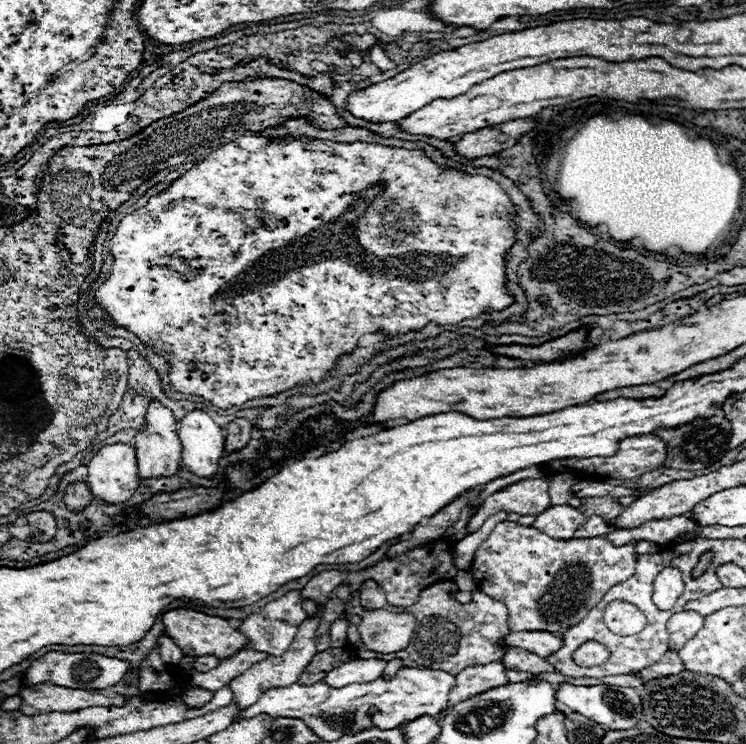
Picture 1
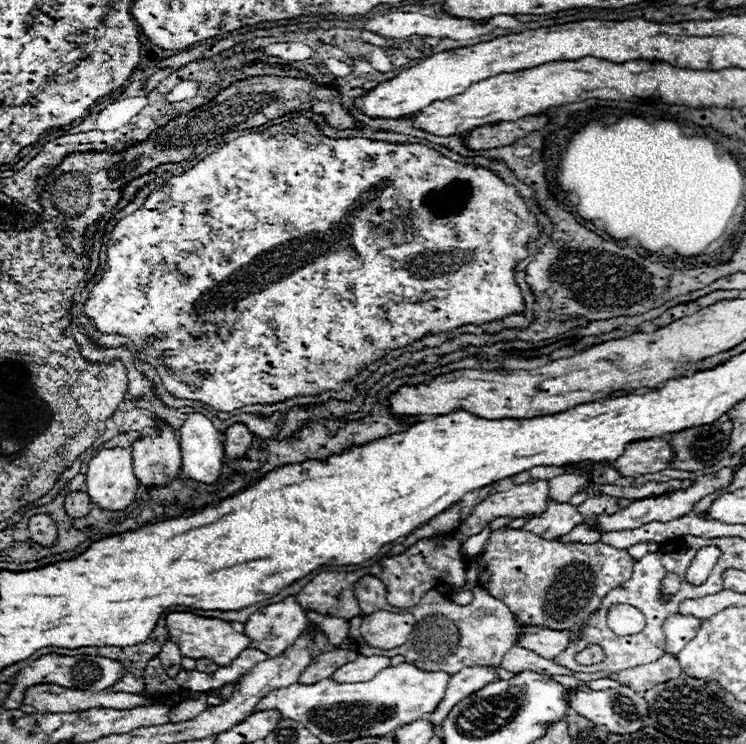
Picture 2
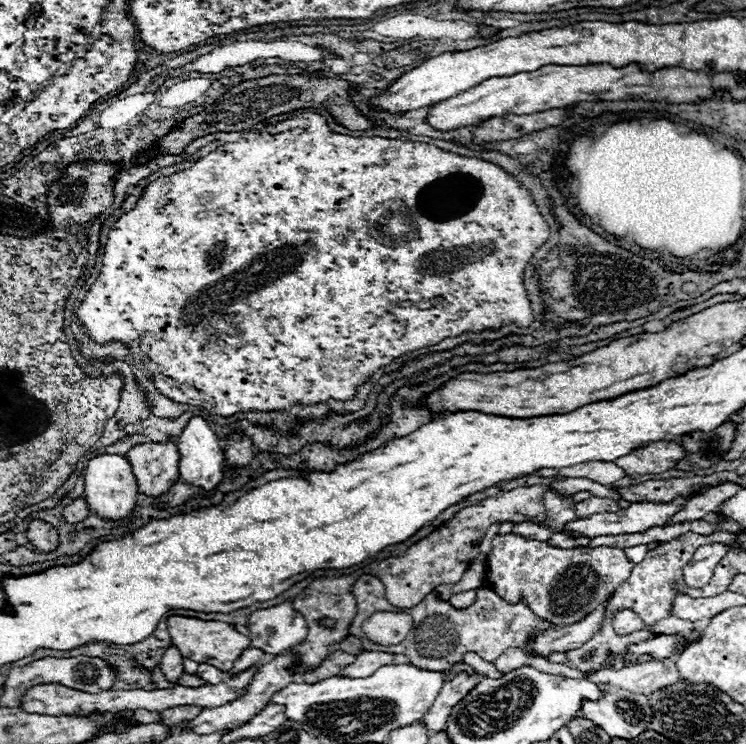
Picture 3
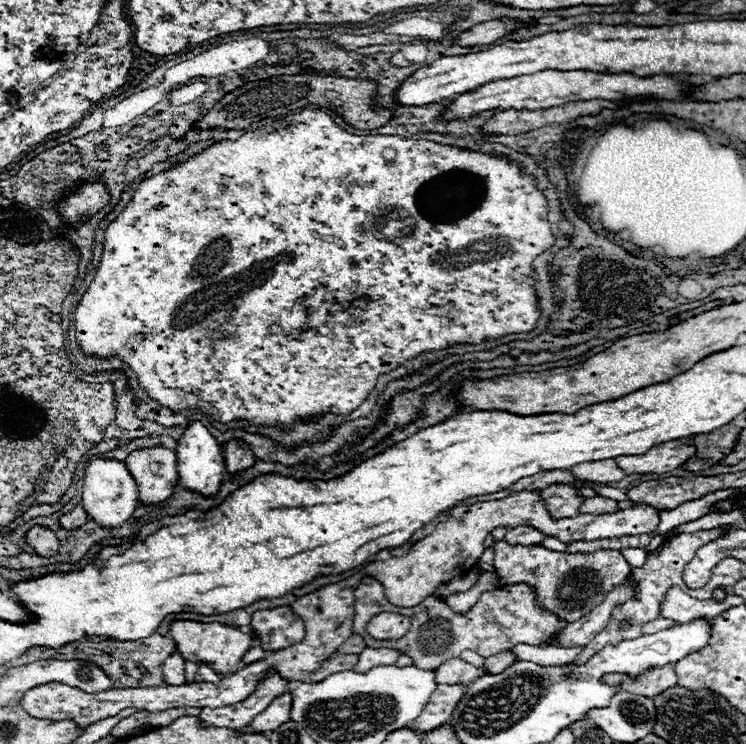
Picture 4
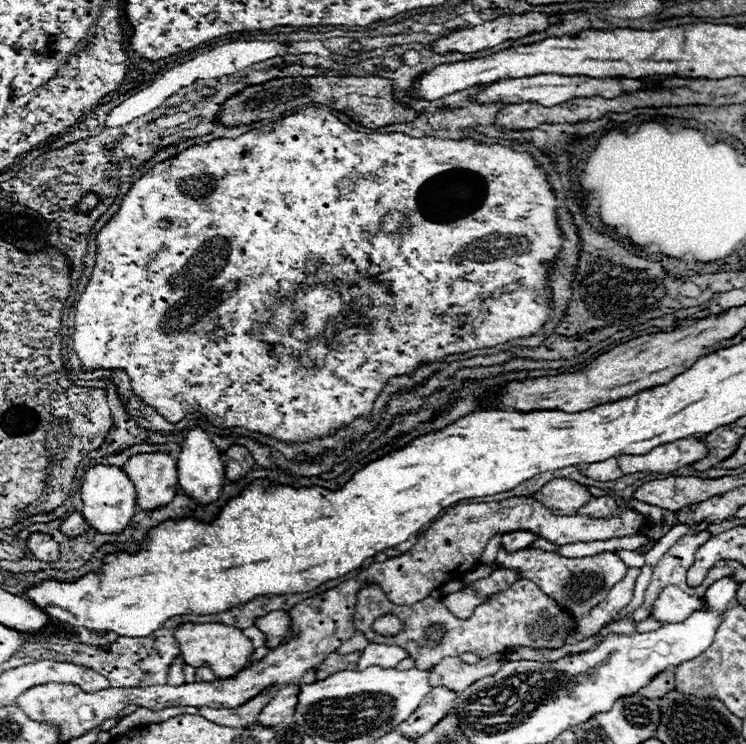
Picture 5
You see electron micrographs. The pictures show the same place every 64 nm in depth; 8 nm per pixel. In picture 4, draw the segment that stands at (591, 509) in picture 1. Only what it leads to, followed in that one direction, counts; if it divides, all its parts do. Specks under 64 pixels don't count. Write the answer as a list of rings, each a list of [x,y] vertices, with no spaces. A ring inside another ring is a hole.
[[[602,496],[586,498],[584,504],[580,506],[580,514],[608,514],[608,512],[618,512],[618,502]]]

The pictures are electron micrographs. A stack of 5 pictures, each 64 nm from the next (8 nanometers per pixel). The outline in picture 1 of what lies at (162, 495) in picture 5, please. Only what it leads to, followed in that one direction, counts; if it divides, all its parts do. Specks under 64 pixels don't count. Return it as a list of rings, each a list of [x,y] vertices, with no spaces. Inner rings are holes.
[[[152,402],[146,410],[146,422],[148,426],[134,438],[134,450],[136,450],[136,462],[138,462],[138,476],[140,478],[160,478],[160,476],[174,476],[180,468],[182,460],[182,444],[176,434],[176,420],[158,402]]]

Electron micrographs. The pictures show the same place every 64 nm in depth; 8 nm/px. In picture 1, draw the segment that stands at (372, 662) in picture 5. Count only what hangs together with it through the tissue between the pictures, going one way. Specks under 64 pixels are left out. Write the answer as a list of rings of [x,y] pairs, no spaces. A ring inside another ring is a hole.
[[[370,658],[370,660],[352,660],[346,662],[342,666],[338,666],[336,670],[328,672],[328,676],[324,678],[326,684],[332,684],[332,688],[342,688],[344,684],[360,684],[360,682],[368,682],[368,680],[376,680],[376,676],[380,676],[386,668],[384,660],[378,658]]]

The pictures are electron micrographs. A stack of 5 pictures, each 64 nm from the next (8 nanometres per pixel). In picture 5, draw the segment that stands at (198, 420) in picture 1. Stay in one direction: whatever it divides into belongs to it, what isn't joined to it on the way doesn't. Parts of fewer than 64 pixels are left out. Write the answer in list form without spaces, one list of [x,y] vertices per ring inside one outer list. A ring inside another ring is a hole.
[[[200,428],[190,430],[186,434],[186,440],[178,454],[178,486],[180,486],[182,494],[190,496],[198,504],[212,504],[220,498],[224,482],[226,482],[226,478],[224,478],[224,464],[222,464],[220,452],[216,450],[212,440]]]

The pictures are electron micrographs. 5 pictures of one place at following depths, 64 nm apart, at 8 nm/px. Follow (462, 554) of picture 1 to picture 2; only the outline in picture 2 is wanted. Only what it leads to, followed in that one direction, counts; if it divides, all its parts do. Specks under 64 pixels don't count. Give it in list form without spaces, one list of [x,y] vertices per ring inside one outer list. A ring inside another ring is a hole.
[[[487,525],[480,534],[471,536],[464,542],[462,545],[462,553],[466,560],[471,560],[476,557],[476,554],[482,550],[488,540],[490,533],[490,525]]]

